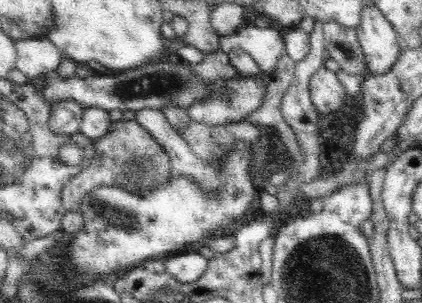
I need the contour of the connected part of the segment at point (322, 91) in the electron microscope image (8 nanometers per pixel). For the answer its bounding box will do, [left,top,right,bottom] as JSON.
[309,68,346,114]

